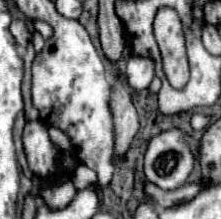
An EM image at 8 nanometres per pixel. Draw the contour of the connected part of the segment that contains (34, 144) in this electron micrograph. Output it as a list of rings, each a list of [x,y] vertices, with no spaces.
[[[38,120],[26,122],[22,142],[24,142],[24,152],[28,158],[30,170],[40,178],[50,176],[56,170],[58,150],[48,138],[48,128]]]

